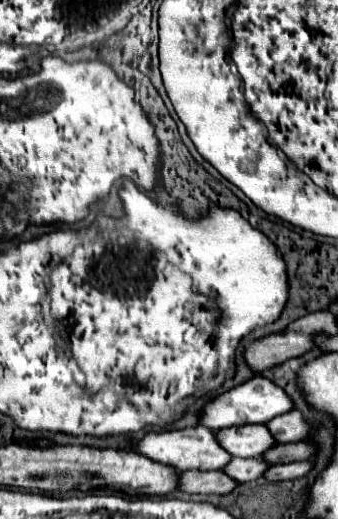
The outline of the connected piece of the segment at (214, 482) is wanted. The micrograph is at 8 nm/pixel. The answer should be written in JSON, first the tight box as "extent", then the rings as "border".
{"extent":[177,471,237,495],"border":[[[181,471],[177,479],[177,489],[183,493],[203,493],[203,495],[225,495],[231,493],[237,483],[227,479],[223,471]]]}

